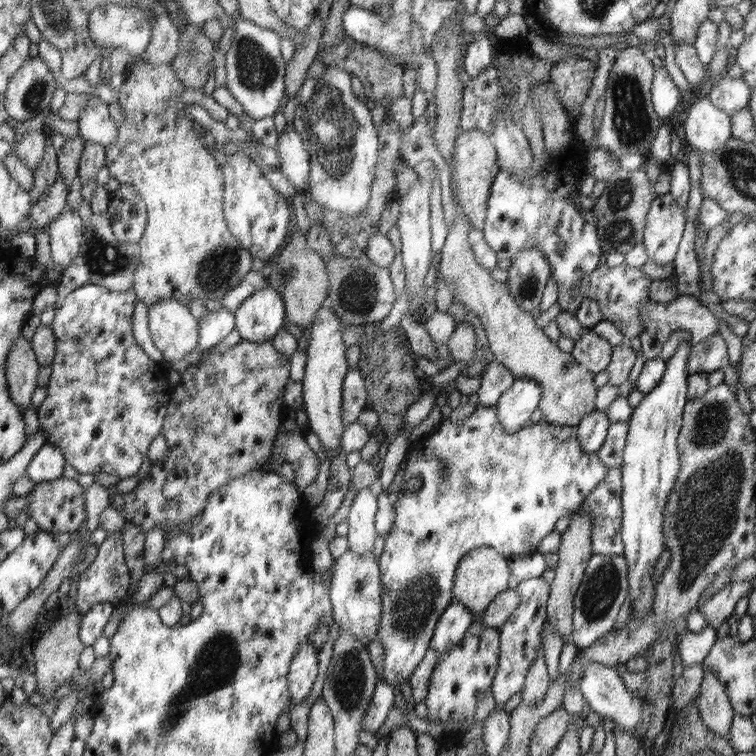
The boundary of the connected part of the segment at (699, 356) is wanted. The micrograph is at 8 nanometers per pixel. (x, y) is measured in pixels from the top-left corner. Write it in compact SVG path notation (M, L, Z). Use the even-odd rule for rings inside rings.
M718 333L701 340L693 345L693 352L689 356L689 375L694 373L710 373L723 371L723 382L736 390L739 375L729 362L727 345L722 335Z

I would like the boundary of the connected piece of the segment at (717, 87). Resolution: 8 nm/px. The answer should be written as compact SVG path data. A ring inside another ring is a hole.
M723 74L705 91L714 106L732 116L735 112L749 106L753 88L742 78L733 79Z

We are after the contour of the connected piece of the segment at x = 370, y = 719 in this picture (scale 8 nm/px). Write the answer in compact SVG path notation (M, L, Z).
M382 681L378 684L377 691L374 692L372 703L366 711L364 728L366 732L376 733L386 722L390 710L394 708L394 698L396 697L394 685Z

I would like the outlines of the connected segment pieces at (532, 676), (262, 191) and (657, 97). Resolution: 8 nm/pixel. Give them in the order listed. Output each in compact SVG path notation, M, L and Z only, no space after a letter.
M540 643L536 658L529 666L525 676L525 686L522 690L521 703L530 704L530 706L538 704L546 696L550 681L550 676L546 670L546 663L544 662L543 643Z
M233 153L222 165L225 179L224 213L230 233L242 248L253 254L254 259L267 264L268 260L284 246L290 232L290 208L288 202L276 194L268 179L262 176L260 167L242 153Z
M664 67L654 73L651 101L656 114L665 121L668 121L669 116L674 114L676 106L680 104L681 94L678 92L678 87Z

